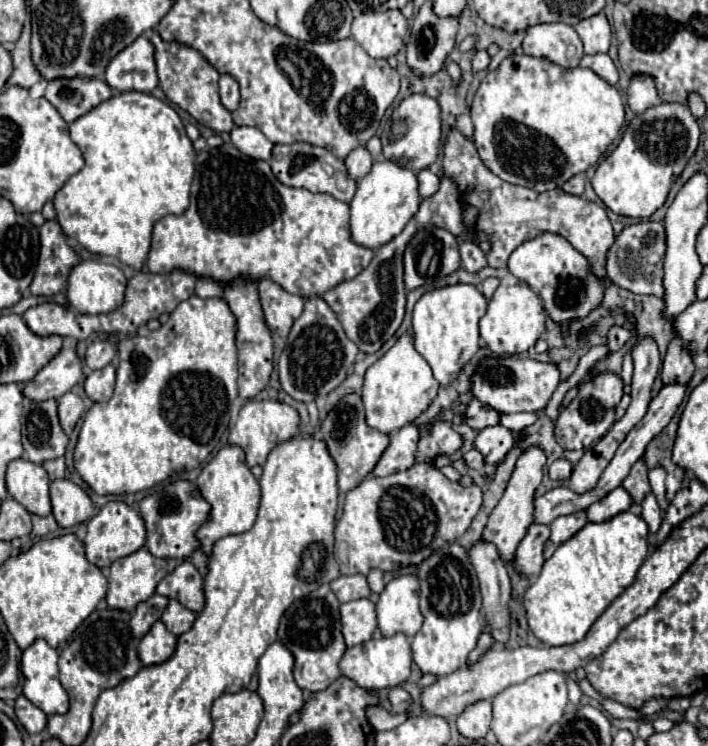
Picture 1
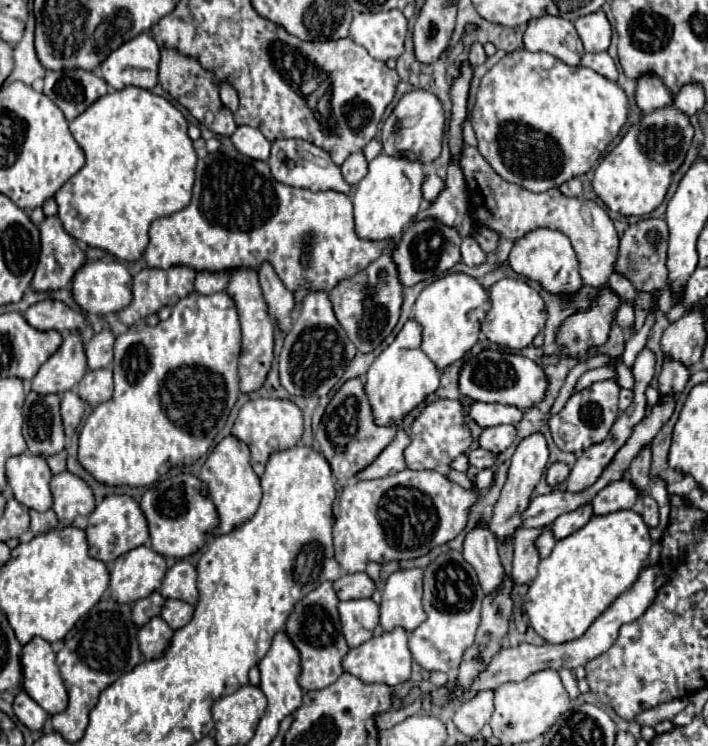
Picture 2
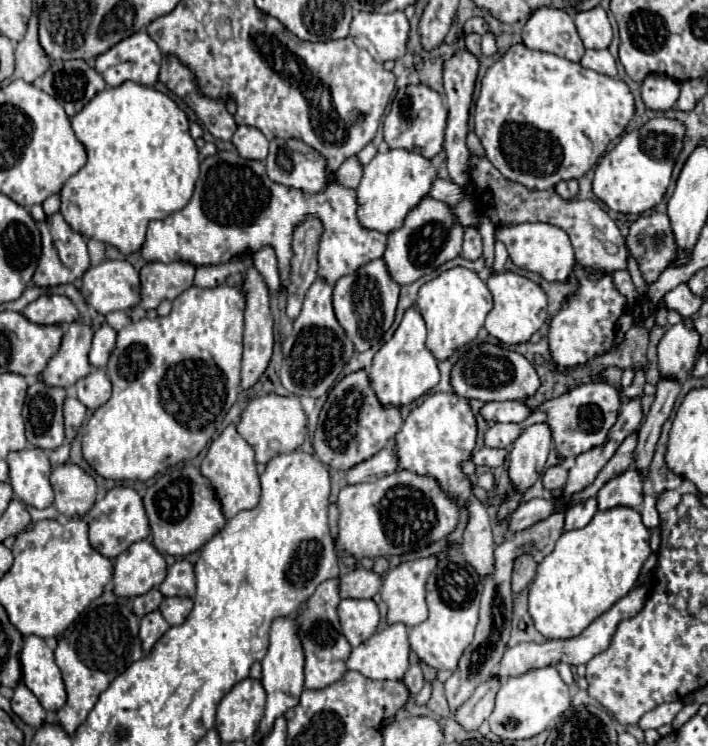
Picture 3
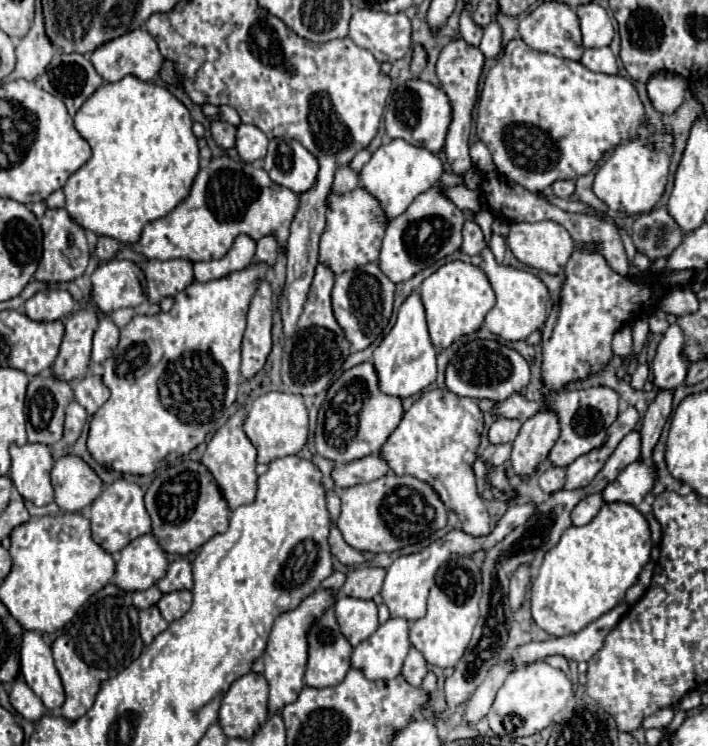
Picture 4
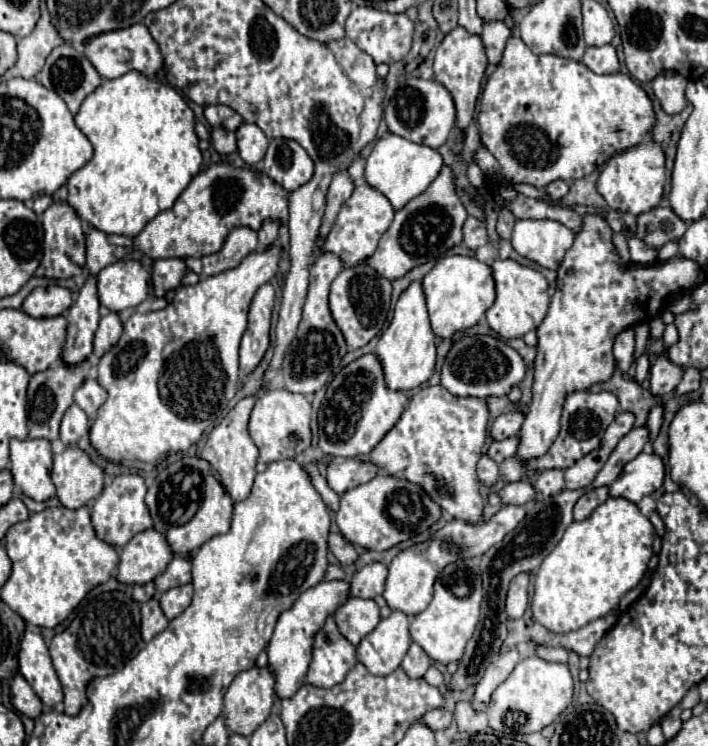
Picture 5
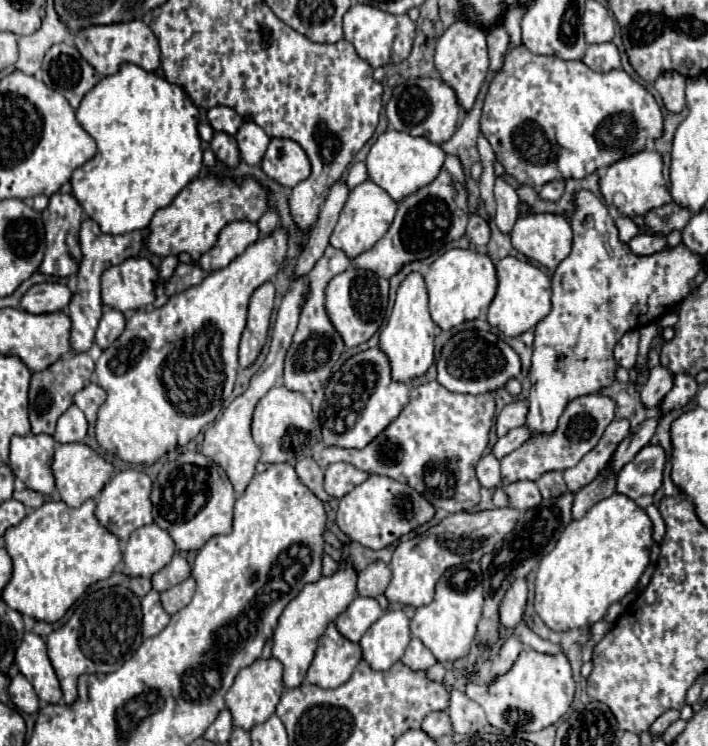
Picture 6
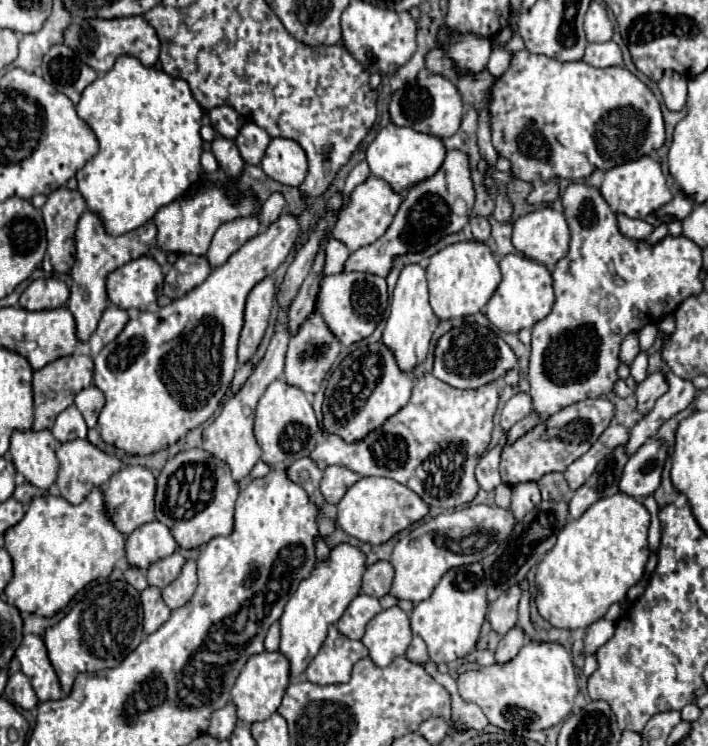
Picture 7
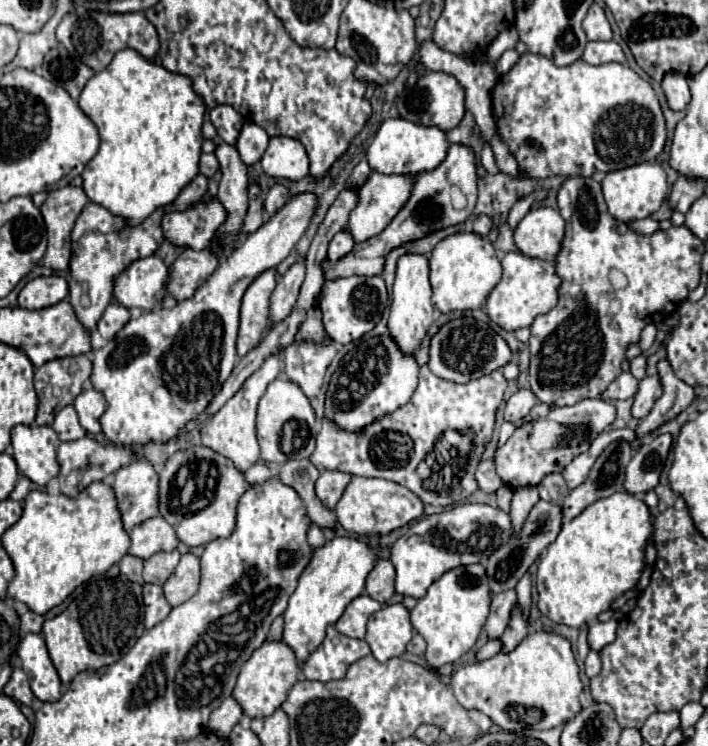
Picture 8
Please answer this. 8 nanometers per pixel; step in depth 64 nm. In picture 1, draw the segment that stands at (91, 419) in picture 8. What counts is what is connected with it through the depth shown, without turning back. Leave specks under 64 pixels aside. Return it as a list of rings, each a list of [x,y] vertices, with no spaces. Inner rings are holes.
[[[108,364],[108,366],[88,374],[84,390],[94,402],[102,402],[102,400],[108,400],[112,396],[114,384],[116,384],[116,366]]]

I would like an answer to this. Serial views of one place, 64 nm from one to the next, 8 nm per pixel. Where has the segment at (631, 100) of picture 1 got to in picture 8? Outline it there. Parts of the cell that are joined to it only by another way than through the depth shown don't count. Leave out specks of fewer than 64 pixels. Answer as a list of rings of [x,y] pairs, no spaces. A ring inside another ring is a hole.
[[[668,72],[662,80],[662,90],[672,110],[684,110],[688,106],[690,90],[688,90],[688,78],[684,74]]]

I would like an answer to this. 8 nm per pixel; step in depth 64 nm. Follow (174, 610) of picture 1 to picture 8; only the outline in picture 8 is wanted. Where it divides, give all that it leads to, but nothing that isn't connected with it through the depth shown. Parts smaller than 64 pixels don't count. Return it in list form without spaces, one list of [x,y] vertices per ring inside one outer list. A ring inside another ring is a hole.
[[[184,554],[178,568],[174,570],[174,576],[164,584],[164,596],[170,606],[184,604],[194,592],[198,590],[200,580],[200,564],[194,554]]]

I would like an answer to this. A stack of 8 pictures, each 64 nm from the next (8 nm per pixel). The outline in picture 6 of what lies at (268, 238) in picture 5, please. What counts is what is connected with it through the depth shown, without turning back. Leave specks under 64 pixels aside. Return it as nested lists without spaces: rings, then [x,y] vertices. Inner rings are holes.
[[[268,210],[260,220],[258,220],[258,230],[260,230],[260,236],[270,236],[276,228],[278,228],[280,220],[276,216],[276,212]]]

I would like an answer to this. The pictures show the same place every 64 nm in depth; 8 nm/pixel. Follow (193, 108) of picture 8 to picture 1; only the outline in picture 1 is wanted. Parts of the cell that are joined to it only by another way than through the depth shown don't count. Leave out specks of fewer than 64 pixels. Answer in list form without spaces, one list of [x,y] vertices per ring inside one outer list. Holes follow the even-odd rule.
[[[124,92],[124,94],[116,94],[114,98],[98,104],[96,108],[92,108],[88,114],[80,116],[78,120],[74,120],[70,124],[70,138],[72,142],[82,150],[82,156],[84,156],[84,168],[74,174],[54,196],[54,208],[56,208],[56,222],[62,226],[62,232],[70,238],[74,238],[84,250],[88,250],[90,254],[98,254],[98,256],[112,256],[112,258],[118,258],[124,266],[130,266],[134,270],[140,270],[144,266],[144,262],[148,260],[148,252],[150,252],[150,238],[152,238],[152,228],[154,224],[168,216],[168,214],[174,214],[174,216],[180,216],[186,212],[188,208],[188,198],[190,198],[190,182],[192,182],[192,174],[194,174],[194,148],[192,148],[192,142],[190,138],[186,136],[186,130],[184,130],[184,124],[180,120],[180,116],[176,114],[176,110],[154,98],[152,94],[144,94],[144,92]]]

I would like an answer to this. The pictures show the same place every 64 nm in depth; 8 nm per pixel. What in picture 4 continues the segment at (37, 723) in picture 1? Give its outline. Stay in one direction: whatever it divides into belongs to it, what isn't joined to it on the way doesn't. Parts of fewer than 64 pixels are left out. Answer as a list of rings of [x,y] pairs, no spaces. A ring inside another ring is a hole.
[[[18,676],[18,680],[14,682],[14,688],[10,692],[10,704],[18,714],[22,714],[26,720],[30,720],[34,724],[46,714],[46,706],[28,688],[28,684],[22,680],[22,676]]]

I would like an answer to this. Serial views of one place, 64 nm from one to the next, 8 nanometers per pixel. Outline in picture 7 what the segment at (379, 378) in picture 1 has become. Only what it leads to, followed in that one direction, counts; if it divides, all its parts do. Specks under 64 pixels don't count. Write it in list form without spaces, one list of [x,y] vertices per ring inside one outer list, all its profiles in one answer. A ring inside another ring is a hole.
[[[410,264],[402,270],[398,284],[394,288],[390,316],[382,334],[382,342],[390,348],[390,352],[396,358],[396,364],[402,372],[412,372],[418,364],[422,364],[430,350],[430,340],[434,330],[438,328],[438,318],[434,316],[430,304],[428,304],[428,284],[426,284],[426,272],[418,264]]]

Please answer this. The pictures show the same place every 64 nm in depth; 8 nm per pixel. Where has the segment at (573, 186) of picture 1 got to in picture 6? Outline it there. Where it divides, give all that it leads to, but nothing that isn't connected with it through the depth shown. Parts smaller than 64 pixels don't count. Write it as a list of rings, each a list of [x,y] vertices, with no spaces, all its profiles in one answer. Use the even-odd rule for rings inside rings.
[[[552,180],[550,184],[544,184],[540,190],[540,198],[544,200],[560,200],[564,194],[564,180]]]

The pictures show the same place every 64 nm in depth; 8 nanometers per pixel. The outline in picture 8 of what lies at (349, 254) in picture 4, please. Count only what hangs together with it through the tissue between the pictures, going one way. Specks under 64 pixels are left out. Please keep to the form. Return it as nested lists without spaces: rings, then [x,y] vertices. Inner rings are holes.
[[[372,172],[368,176],[368,180],[356,190],[358,202],[350,212],[348,224],[344,228],[354,238],[356,244],[378,236],[386,228],[386,224],[390,224],[390,220],[400,212],[402,204],[406,204],[406,200],[410,198],[410,184],[412,184],[412,176],[410,180],[402,180],[402,176],[382,176],[378,172]]]

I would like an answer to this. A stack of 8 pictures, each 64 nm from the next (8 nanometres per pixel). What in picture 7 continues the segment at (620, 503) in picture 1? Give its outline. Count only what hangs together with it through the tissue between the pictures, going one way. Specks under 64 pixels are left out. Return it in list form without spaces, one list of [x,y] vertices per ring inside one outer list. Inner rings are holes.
[[[648,440],[634,456],[628,458],[622,478],[620,478],[620,492],[642,498],[652,496],[660,486],[660,476],[666,460],[666,444],[662,440]]]

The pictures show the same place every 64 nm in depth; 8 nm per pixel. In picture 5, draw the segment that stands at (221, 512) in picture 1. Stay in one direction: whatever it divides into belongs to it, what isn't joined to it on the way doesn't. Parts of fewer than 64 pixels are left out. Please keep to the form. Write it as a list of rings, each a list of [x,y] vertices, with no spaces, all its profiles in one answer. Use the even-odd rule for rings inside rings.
[[[244,398],[240,400],[228,414],[226,418],[210,432],[206,446],[200,454],[202,460],[206,460],[220,476],[222,486],[226,488],[226,492],[232,496],[234,502],[242,502],[250,496],[252,492],[252,484],[254,484],[254,476],[256,476],[256,460],[258,460],[258,448],[254,446],[252,438],[248,436],[248,418],[252,412],[256,398]]]

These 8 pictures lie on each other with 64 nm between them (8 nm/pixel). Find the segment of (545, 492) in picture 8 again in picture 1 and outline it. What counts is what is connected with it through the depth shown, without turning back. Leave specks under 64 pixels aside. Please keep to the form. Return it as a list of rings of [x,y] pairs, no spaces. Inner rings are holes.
[[[558,458],[550,466],[550,478],[552,480],[568,480],[572,474],[572,464],[566,458]]]

